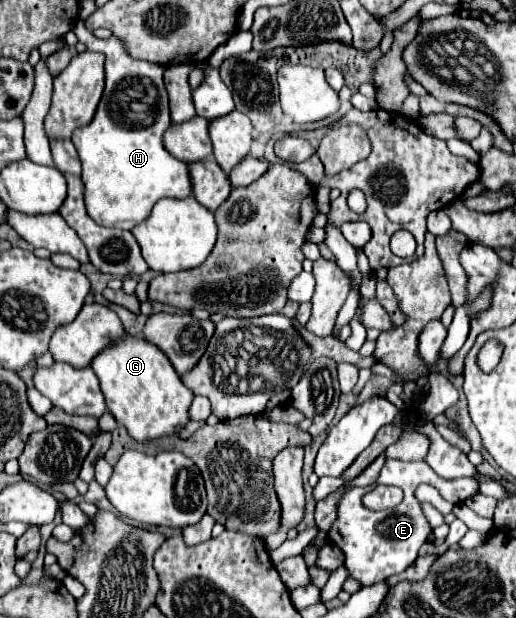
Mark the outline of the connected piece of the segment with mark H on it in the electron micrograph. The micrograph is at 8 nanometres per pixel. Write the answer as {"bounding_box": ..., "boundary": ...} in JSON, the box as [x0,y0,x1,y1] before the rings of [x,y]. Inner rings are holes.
{"bounding_box":[73,31,189,229],"boundary":[[[73,31],[89,51],[105,55],[105,91],[93,121],[73,131],[73,145],[81,159],[85,209],[103,227],[133,229],[163,197],[189,197],[187,165],[163,147],[163,133],[171,125],[169,99],[163,85],[165,67],[127,55],[117,37],[97,39],[91,31]]]}

